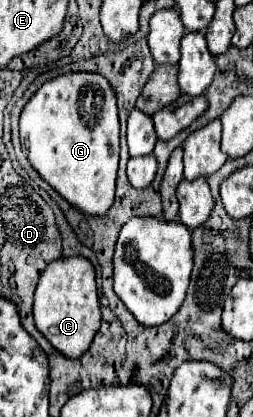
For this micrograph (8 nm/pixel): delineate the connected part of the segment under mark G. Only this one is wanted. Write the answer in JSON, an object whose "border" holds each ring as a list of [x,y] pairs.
{"border":[[[67,73],[43,83],[19,119],[23,151],[33,169],[85,215],[105,215],[115,199],[119,119],[115,91],[97,73]]]}

